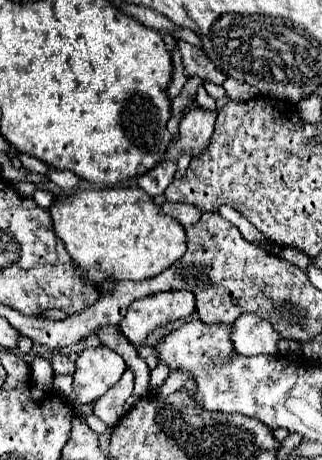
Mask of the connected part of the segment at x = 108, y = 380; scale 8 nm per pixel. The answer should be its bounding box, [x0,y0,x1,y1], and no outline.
[68,345,126,407]

